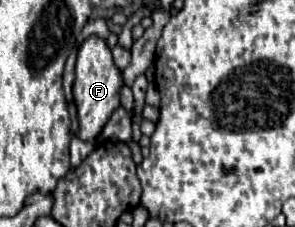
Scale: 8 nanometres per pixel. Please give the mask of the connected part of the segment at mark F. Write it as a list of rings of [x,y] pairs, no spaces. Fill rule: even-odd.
[[[91,35],[83,41],[79,53],[77,53],[77,81],[73,85],[73,95],[75,95],[75,105],[77,105],[77,115],[79,115],[79,133],[83,141],[95,139],[111,113],[121,105],[119,103],[119,89],[123,87],[123,75],[119,67],[113,61],[111,49],[105,39]]]

